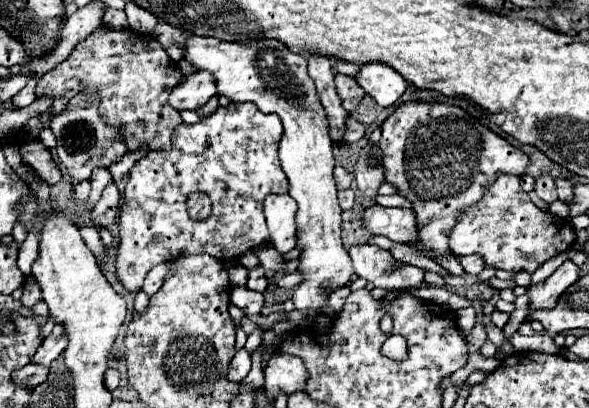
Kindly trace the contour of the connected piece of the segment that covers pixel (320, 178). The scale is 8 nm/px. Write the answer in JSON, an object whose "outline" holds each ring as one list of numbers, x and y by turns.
{"outline":[[186,35,184,59,196,71,208,71,214,77,218,95,228,97,232,103,256,103,264,113,276,113,282,119,284,135,278,145,282,171,290,181,290,197,298,203,296,213,296,247,300,249,298,273,302,281,294,289,292,301,304,315,320,311,332,291,350,283,354,271,348,251,340,239,340,213,336,199,336,185,332,181,334,155,332,139,328,135,328,119,318,103,316,87,308,79,306,59,290,51,276,39,260,39,250,45,220,41,214,37]]}

